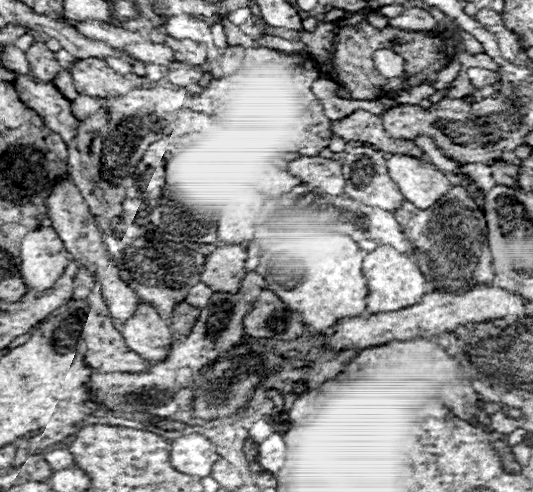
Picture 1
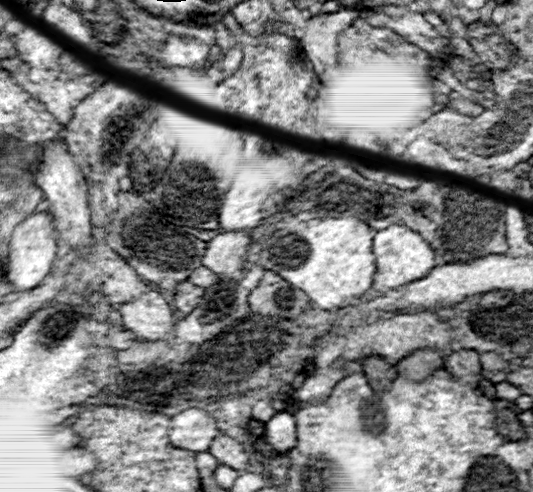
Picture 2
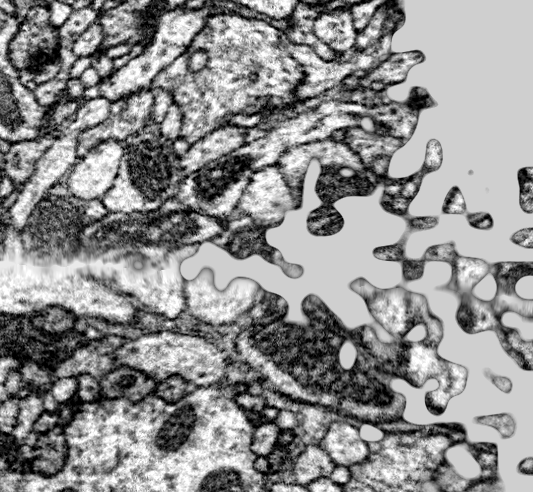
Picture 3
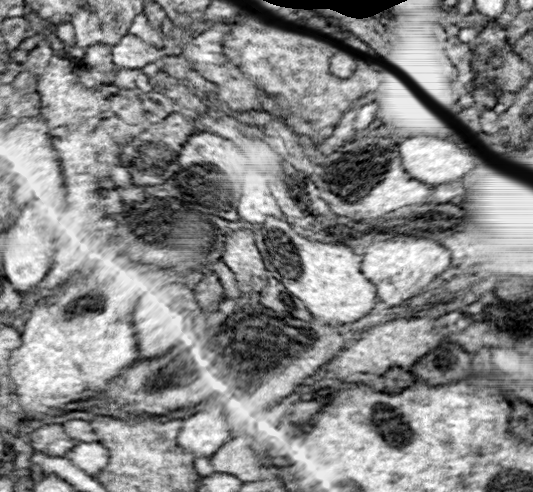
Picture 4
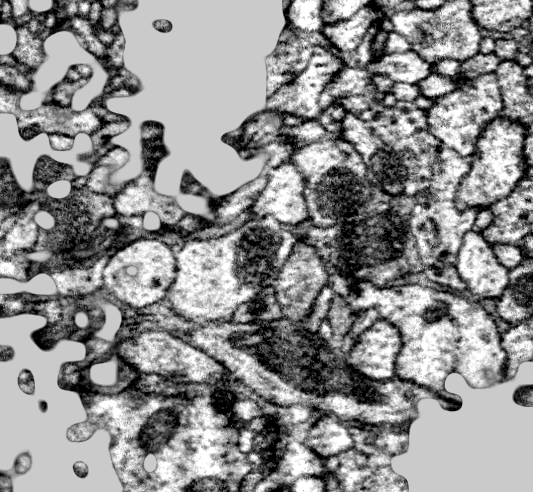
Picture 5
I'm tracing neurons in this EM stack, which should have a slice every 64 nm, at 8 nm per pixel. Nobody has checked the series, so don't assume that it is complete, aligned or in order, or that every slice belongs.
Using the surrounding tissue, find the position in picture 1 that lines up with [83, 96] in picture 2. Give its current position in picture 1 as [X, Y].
[85, 116]

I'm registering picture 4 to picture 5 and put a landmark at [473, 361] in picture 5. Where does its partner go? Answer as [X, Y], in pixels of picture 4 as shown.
[52, 356]

